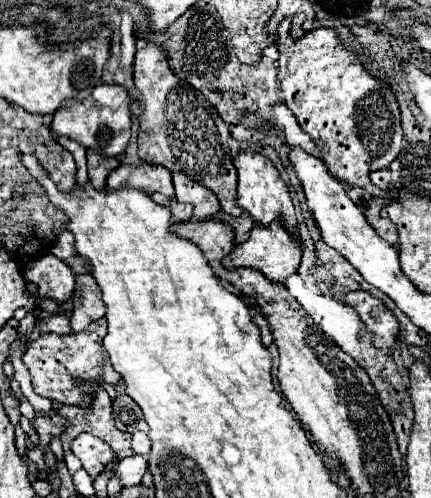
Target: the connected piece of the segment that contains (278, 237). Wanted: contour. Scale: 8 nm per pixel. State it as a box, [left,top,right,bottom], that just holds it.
[226,222,302,284]

